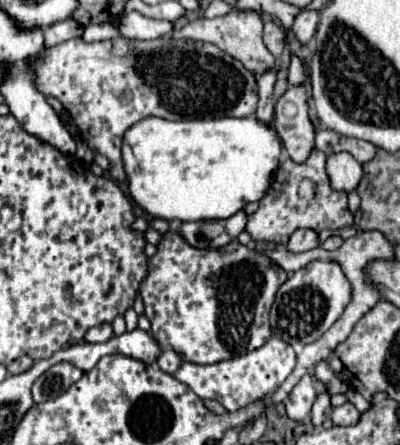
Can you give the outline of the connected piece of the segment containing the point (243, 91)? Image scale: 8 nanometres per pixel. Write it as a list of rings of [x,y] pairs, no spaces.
[[[169,36],[157,40],[105,40],[105,42],[83,42],[81,38],[67,40],[53,48],[45,48],[37,54],[29,68],[35,72],[35,86],[45,96],[55,96],[63,108],[71,114],[79,132],[91,150],[111,160],[111,176],[117,182],[127,182],[123,170],[121,146],[123,134],[139,120],[157,116],[169,120],[195,120],[195,118],[221,118],[221,116],[253,116],[257,110],[257,82],[239,60],[221,52],[213,44],[193,40],[173,40]]]

